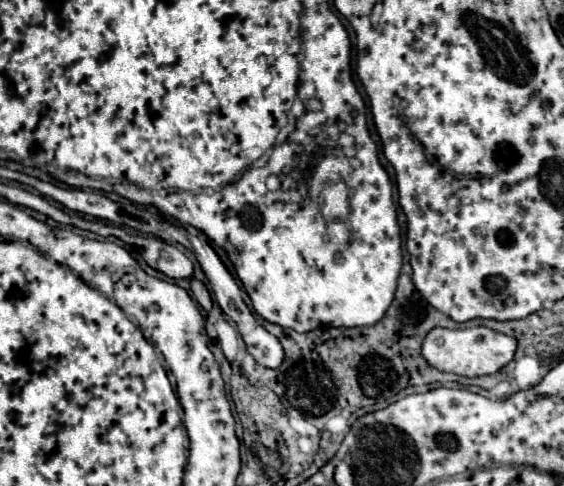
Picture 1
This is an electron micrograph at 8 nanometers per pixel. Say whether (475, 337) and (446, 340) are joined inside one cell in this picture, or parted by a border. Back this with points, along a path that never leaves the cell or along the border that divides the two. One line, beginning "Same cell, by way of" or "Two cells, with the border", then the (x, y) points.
Same cell, by way of (460, 338)

